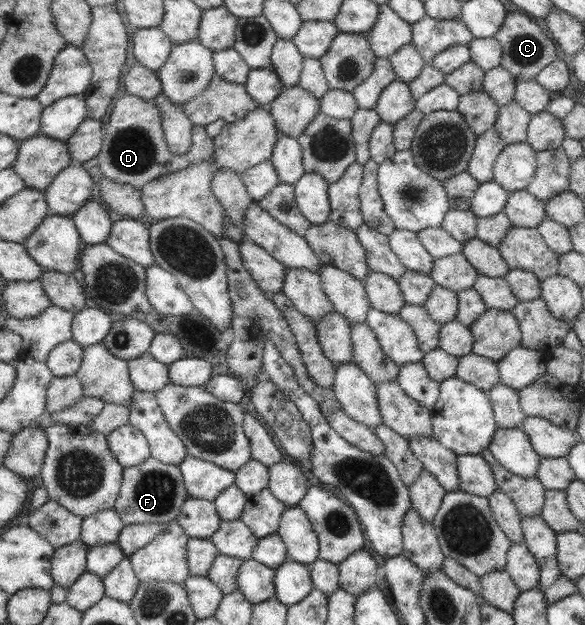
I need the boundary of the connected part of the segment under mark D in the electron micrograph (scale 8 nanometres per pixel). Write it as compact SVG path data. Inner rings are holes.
M124 94L114 103L107 127L104 128L104 146L98 155L102 173L117 183L126 183L141 190L147 183L180 169L213 161L216 144L206 126L197 127L195 145L185 155L174 154L164 132L164 115L155 100Z

